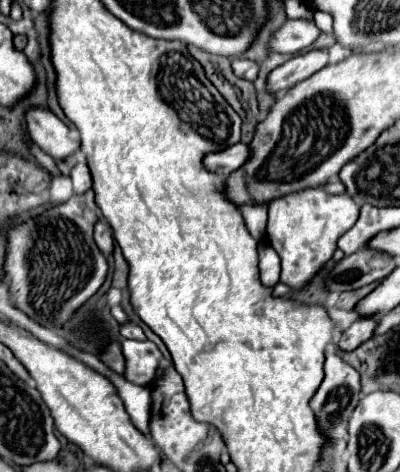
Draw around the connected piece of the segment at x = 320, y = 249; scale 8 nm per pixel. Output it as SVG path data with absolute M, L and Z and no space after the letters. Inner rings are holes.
M324 188L304 190L274 200L268 208L268 242L282 258L280 280L290 288L302 288L334 254L338 238L350 230L360 216L360 204L348 194L328 194Z

